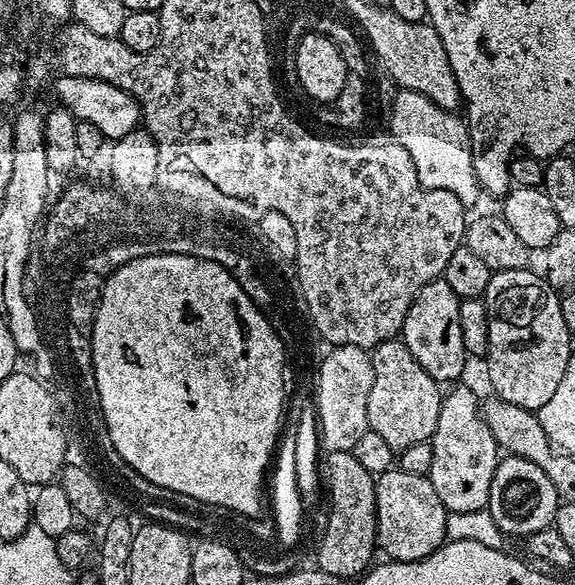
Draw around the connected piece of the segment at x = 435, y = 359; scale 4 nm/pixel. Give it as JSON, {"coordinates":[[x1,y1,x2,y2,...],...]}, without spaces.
{"coordinates":[[437,280,420,289,410,304,410,312,406,312,402,340,406,348,410,348,410,356,414,356,414,360,437,384,455,383,455,378,464,370,466,351,462,344,462,326,458,320,461,301,450,284]]}

